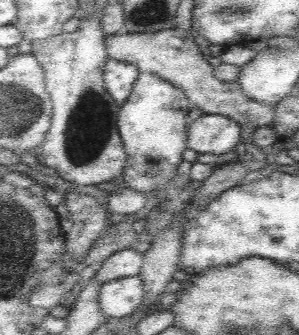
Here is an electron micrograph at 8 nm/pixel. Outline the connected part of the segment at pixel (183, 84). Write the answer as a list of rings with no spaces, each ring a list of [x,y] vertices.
[[[172,27],[156,33],[124,33],[118,31],[114,35],[104,35],[106,53],[110,59],[130,63],[139,73],[154,73],[176,88],[183,89],[191,103],[199,107],[204,114],[224,115],[241,127],[266,127],[274,121],[274,104],[256,102],[244,94],[238,82],[224,82],[217,79],[213,67],[204,59],[198,45],[190,36],[190,31]]]

